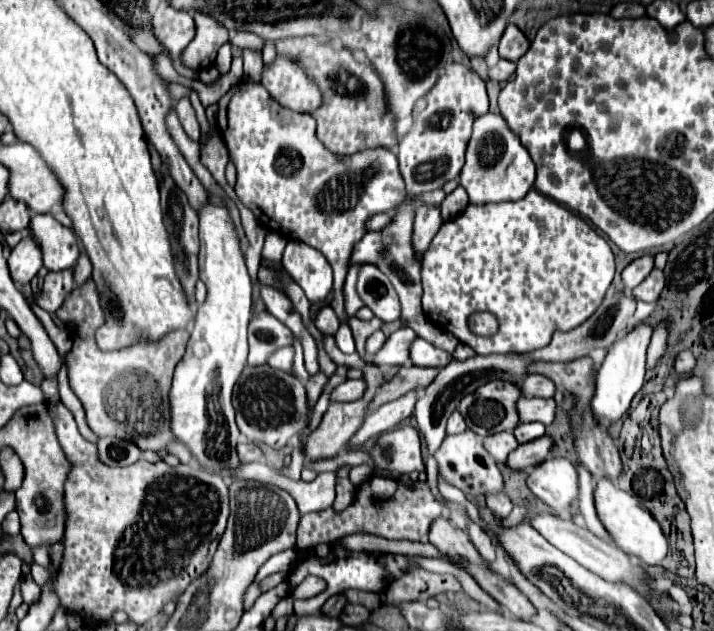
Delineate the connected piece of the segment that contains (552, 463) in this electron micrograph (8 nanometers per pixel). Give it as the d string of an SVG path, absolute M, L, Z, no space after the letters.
M549 458L531 470L527 486L555 514L567 516L569 504L577 500L577 470L567 458Z

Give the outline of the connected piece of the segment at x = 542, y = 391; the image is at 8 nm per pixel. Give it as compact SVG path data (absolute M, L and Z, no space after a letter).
M529 374L523 384L519 386L519 390L523 392L523 396L543 396L543 398L553 398L555 394L555 384L541 376L541 374Z

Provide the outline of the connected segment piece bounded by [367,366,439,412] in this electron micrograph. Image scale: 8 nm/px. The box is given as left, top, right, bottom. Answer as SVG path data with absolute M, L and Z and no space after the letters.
M401 366L399 372L389 382L381 384L379 392L369 402L367 412L379 408L381 404L385 404L389 400L395 400L395 398L403 396L409 390L423 392L433 382L433 378L437 376L437 372L439 372L439 368L417 368L417 366L405 368L405 366Z

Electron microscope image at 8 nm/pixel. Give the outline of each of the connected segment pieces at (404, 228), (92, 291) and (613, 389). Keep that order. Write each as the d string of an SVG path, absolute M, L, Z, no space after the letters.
M403 204L397 208L397 212L393 214L393 222L379 230L379 232L369 232L353 250L351 262L371 262L375 266L379 266L381 272L385 272L385 276L393 282L401 306L403 306L403 316L405 320L409 320L409 326L427 342L435 344L437 348L443 348L445 352L453 354L453 350L457 348L459 340L455 336L451 336L445 330L435 328L433 324L427 324L427 318L421 310L421 268L419 262L415 260L415 252L411 250L411 232L413 232L413 216L415 216L415 206L413 204Z
M89 278L85 284L71 290L63 306L55 312L61 322L73 322L73 348L65 356L69 386L81 400L89 428L99 436L131 438L141 450L165 450L171 442L171 418L169 418L169 390L173 370L185 354L189 340L187 330L171 332L159 340L159 344L135 344L117 352L103 352L95 344L95 330L103 324L103 308L99 304L99 292Z
M649 320L639 322L631 332L627 332L625 336L621 336L607 352L607 358L603 360L599 372L597 372L597 390L595 390L595 398L593 398L593 412L595 416L603 422L603 424L611 424L615 420L619 420L627 410L629 404L633 400L633 396L641 390L643 386L643 378L645 378L645 354L647 354L647 346L651 340L651 332L653 326Z

